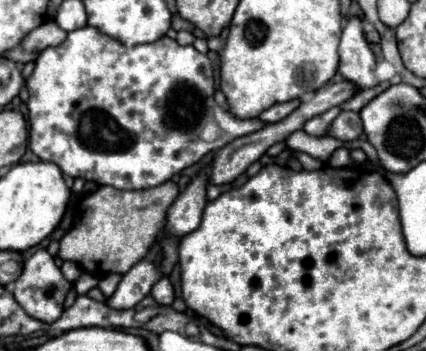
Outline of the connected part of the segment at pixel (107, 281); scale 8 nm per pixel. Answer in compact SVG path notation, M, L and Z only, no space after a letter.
M108 274L108 276L104 276L102 280L100 280L100 284L98 284L98 288L102 290L102 294L104 294L104 298L110 298L112 296L112 292L116 290L116 286L118 286L118 282L120 282L120 274Z

